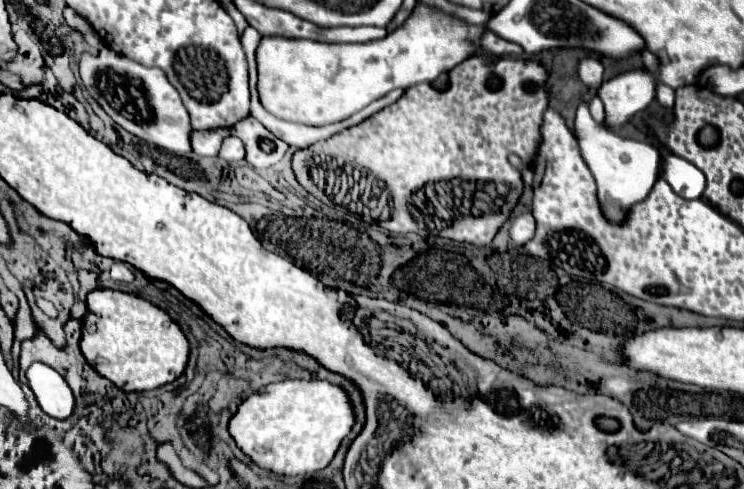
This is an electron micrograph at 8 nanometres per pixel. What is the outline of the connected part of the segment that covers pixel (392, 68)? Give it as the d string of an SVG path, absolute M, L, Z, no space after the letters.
M418 3L410 19L388 33L384 39L372 43L320 43L304 39L284 39L284 37L262 37L256 51L258 61L258 93L264 109L284 121L302 125L328 125L340 119L348 119L356 111L364 109L368 103L384 97L392 89L406 89L418 83L434 81L442 71L450 71L478 49L478 37L486 27L470 27L438 9Z

